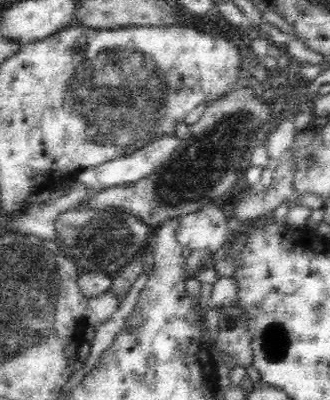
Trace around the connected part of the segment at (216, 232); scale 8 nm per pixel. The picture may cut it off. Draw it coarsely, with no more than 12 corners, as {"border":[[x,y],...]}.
{"border":[[211,203],[181,218],[186,247],[222,246],[231,234],[223,209]]}

